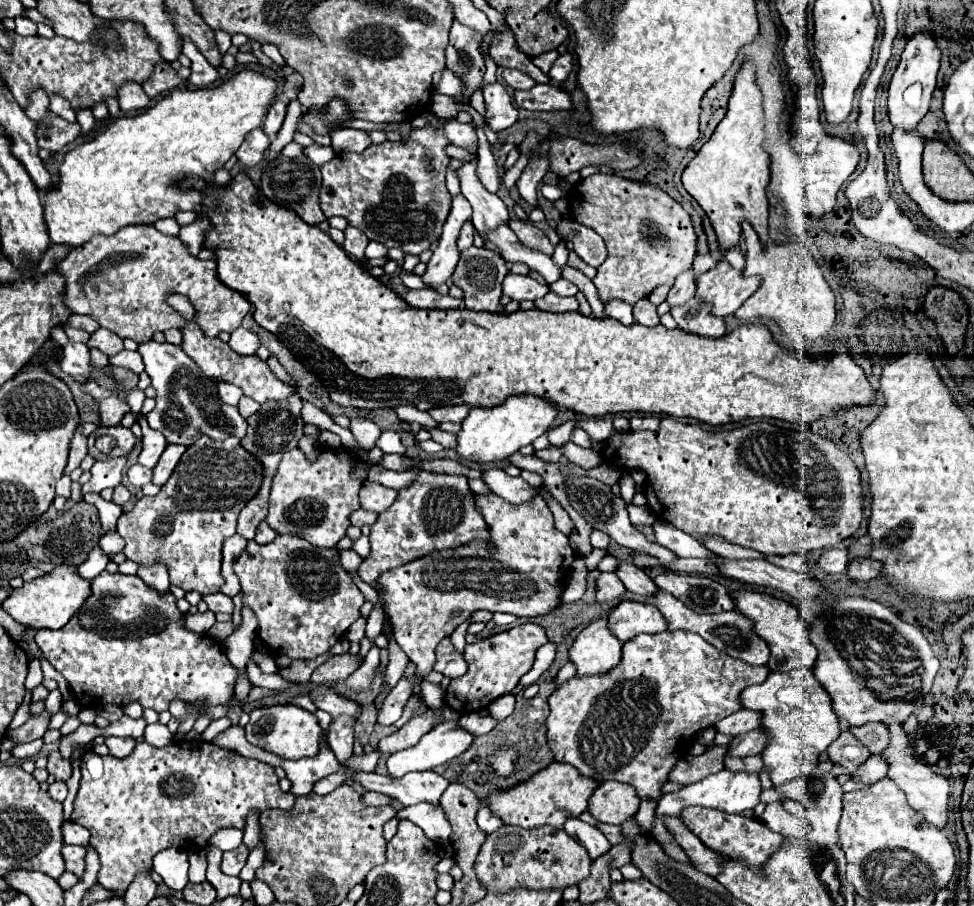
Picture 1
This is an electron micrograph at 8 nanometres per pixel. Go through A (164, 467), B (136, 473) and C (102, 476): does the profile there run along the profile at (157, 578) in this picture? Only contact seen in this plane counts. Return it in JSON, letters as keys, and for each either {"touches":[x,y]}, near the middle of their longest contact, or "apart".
{"A":"apart","B":"apart","C":"apart"}

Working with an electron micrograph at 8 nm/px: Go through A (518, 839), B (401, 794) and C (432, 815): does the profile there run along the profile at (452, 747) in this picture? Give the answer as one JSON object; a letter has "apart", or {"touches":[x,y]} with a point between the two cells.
{"A":"apart","B":{"touches":[409,772]},"C":"apart"}

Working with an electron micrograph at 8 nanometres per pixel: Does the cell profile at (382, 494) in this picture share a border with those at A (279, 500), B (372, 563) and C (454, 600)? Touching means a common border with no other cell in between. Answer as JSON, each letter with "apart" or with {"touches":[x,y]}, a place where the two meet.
{"A":{"touches":[358,495]},"B":{"touches":[391,504]},"C":"apart"}

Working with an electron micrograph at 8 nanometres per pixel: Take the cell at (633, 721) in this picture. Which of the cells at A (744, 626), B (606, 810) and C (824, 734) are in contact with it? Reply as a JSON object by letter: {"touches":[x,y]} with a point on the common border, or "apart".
{"A":{"touches":[716,647]},"B":{"touches":[623,783]},"C":{"touches":[751,685]}}

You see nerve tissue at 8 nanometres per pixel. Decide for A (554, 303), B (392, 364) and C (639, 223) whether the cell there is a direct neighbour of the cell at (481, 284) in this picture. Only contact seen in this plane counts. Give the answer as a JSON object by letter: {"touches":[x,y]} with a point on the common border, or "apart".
{"A":"apart","B":{"touches":[482,310]},"C":"apart"}

